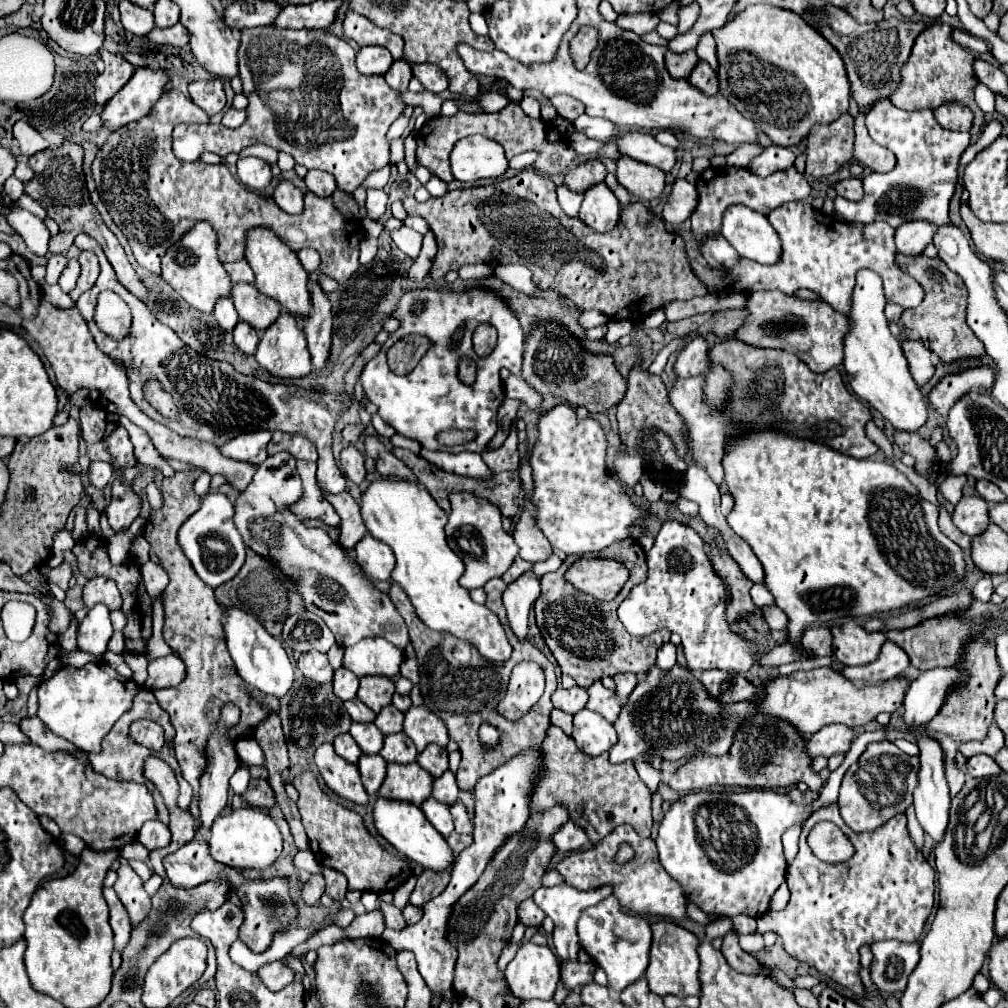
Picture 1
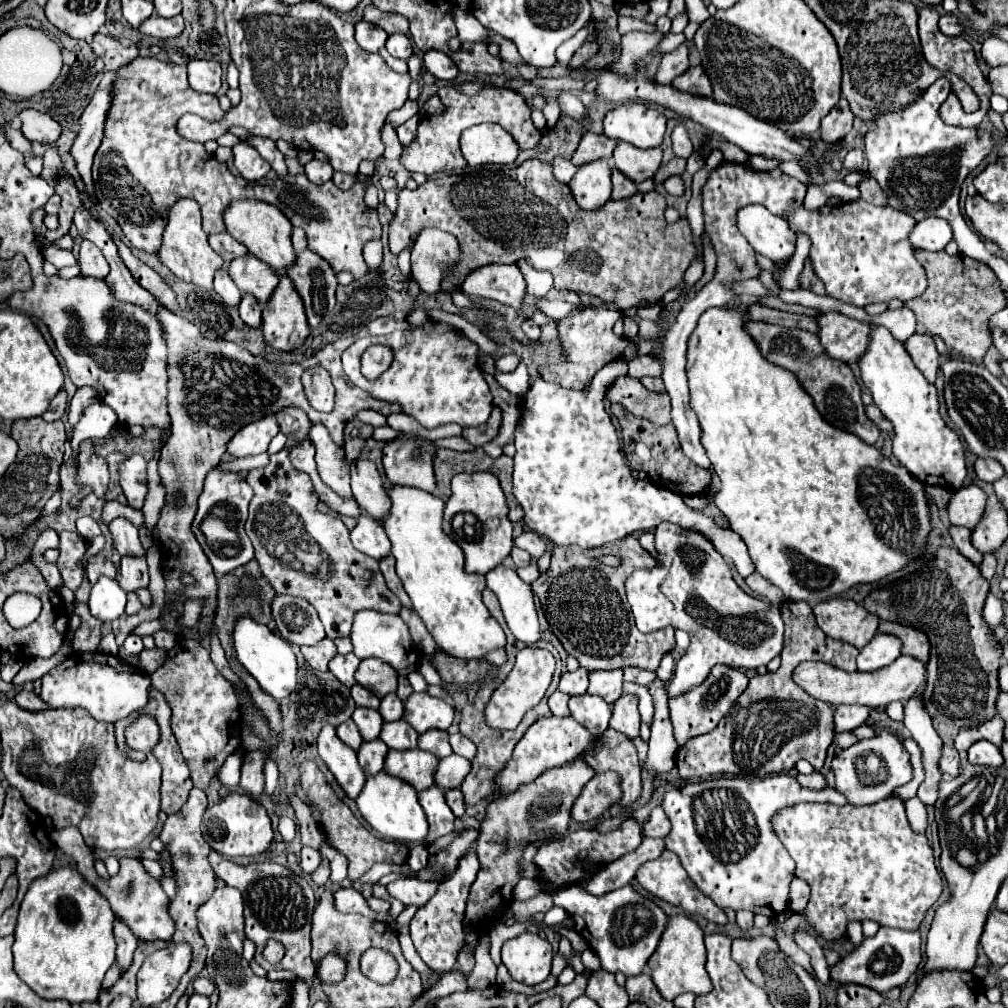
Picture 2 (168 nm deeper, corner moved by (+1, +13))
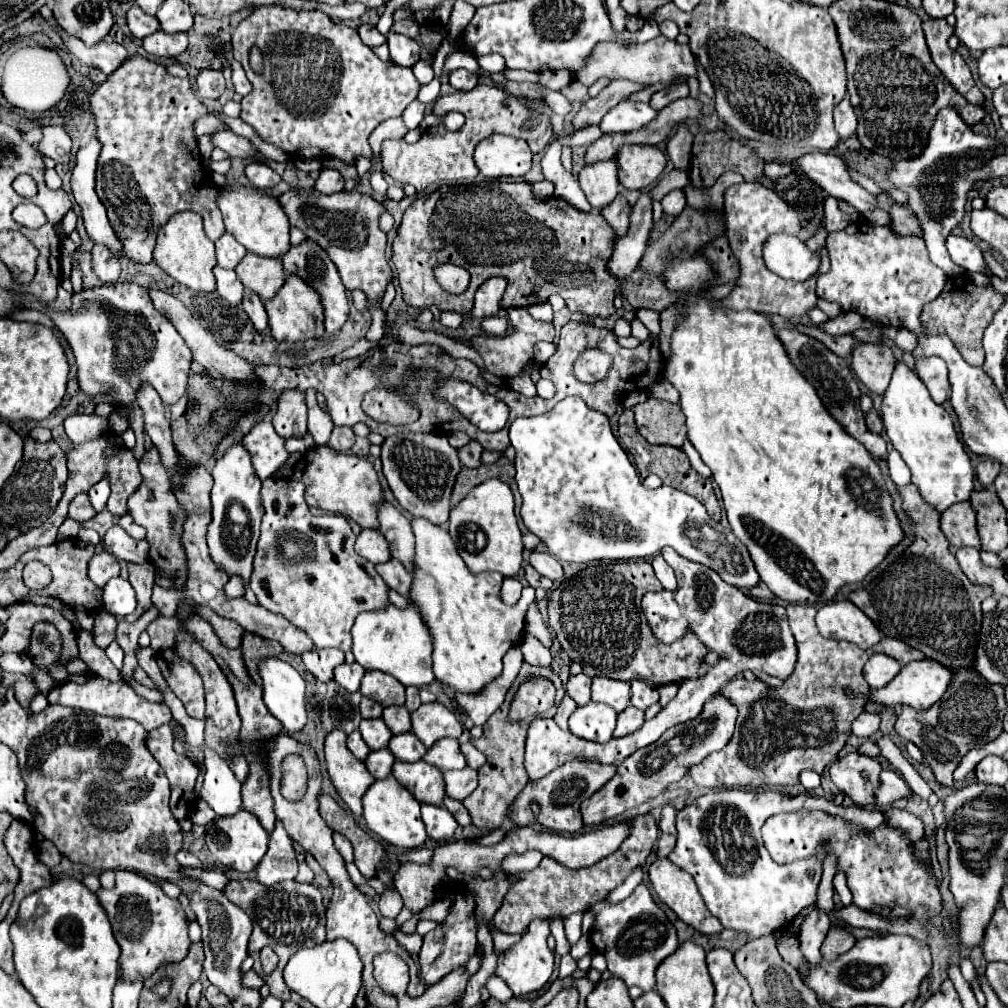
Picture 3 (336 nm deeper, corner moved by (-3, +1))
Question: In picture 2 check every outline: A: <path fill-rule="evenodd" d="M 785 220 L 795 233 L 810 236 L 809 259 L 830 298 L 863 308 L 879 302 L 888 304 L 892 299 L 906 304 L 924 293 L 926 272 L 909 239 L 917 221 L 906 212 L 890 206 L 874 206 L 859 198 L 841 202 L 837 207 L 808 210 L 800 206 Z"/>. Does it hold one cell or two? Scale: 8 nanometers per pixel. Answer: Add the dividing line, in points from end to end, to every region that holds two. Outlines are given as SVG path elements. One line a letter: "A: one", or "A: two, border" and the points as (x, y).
A: one

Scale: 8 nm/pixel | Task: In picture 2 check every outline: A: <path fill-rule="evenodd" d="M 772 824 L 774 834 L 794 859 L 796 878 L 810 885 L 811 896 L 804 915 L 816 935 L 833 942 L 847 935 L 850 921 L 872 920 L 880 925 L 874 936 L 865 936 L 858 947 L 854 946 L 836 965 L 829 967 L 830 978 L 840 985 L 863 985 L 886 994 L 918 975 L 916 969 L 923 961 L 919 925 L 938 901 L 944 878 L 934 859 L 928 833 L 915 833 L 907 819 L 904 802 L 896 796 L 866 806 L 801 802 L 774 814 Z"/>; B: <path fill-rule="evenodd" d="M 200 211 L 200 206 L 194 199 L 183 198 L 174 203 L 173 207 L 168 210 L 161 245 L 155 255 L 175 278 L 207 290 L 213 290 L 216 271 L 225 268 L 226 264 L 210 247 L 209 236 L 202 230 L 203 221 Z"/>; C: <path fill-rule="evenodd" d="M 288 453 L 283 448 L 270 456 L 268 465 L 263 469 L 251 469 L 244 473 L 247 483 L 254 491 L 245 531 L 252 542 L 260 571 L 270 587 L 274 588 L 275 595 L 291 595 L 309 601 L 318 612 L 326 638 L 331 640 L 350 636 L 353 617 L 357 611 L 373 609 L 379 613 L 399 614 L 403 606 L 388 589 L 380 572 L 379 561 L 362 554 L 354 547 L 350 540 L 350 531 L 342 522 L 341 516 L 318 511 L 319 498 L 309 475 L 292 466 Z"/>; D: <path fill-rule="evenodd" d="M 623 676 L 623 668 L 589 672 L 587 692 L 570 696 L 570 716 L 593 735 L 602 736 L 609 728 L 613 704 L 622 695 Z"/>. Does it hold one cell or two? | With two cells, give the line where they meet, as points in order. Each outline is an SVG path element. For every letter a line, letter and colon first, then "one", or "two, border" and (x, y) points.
A: two, border (880, 926), (899, 928), (918, 930)
B: one
C: one
D: two, border (586, 692), (599, 694), (612, 706)

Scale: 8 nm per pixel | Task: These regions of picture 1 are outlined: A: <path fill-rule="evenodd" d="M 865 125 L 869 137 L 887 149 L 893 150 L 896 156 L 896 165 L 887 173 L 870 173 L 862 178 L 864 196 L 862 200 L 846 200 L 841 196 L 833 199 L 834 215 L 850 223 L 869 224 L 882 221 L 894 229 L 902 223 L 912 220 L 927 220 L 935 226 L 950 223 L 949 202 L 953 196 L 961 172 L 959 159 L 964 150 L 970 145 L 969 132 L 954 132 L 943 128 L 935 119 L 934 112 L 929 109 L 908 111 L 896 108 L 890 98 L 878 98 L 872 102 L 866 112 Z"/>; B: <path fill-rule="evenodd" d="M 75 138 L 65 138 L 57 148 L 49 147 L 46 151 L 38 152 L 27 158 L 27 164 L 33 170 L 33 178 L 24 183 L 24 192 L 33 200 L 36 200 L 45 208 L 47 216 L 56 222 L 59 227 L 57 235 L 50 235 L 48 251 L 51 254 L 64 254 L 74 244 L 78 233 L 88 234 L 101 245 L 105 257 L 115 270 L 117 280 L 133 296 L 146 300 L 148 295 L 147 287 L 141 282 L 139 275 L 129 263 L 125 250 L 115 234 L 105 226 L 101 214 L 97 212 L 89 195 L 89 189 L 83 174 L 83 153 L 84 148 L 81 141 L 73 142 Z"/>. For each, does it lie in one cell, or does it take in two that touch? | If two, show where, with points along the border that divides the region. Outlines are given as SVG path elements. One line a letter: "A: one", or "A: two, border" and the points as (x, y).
A: one
B: one

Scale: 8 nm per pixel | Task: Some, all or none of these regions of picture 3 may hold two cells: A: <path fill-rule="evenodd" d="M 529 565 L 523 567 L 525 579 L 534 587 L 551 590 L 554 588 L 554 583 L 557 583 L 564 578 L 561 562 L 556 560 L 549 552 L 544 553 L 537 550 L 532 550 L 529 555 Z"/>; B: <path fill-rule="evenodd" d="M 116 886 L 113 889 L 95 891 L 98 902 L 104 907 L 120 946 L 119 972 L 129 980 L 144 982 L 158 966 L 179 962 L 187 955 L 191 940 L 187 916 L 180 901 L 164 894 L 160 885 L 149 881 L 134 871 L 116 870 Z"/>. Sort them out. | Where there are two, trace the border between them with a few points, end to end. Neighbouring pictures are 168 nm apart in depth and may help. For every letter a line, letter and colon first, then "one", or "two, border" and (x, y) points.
A: two, border (529, 563), (541, 574), (553, 583)
B: one

